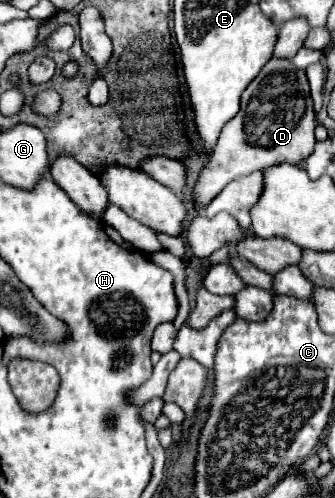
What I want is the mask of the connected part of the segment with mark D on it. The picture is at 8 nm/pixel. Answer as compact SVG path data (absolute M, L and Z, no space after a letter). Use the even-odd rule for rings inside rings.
M272 58L262 70L260 74L248 84L248 88L242 94L242 106L240 112L222 128L220 138L214 146L214 152L210 156L208 166L202 170L200 180L196 184L196 202L200 204L208 204L230 180L236 180L240 176L248 176L256 170L268 168L268 166L276 166L276 164L300 164L304 162L316 144L314 138L314 110L312 110L312 98L310 98L310 86L308 86L308 78L306 72L296 68L292 60L280 60L280 58Z

